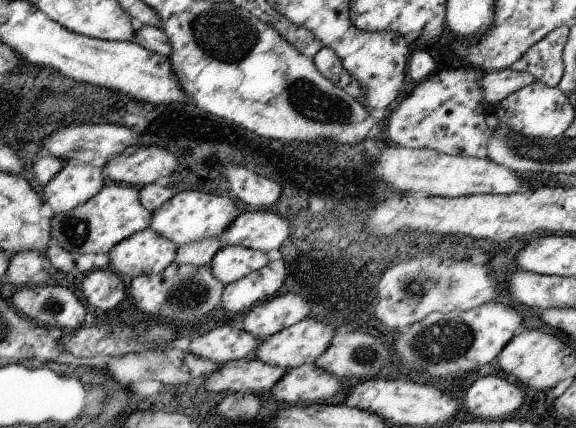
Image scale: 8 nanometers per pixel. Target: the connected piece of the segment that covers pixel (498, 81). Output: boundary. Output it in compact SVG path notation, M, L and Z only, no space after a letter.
M510 68L500 70L500 72L484 72L480 84L480 94L486 102L486 108L490 108L492 104L498 104L500 100L504 100L508 94L514 94L516 90L532 84L534 78L528 72L514 72Z

